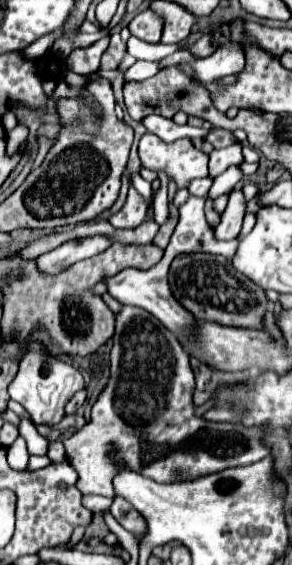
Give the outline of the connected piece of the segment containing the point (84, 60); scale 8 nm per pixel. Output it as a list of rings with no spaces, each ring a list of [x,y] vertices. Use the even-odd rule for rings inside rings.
[[[106,34],[104,38],[100,38],[100,40],[98,40],[96,44],[92,44],[90,48],[74,50],[74,52],[68,56],[68,68],[74,70],[76,74],[82,74],[82,76],[96,74],[98,68],[100,68],[100,58],[102,58],[102,54],[104,54],[106,48],[108,48],[108,42],[110,42],[110,36]]]

